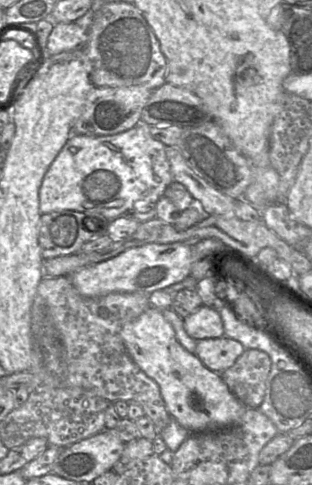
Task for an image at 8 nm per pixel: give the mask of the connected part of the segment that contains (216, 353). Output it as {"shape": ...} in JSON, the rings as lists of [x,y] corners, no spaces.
{"shape":[[[226,336],[197,341],[195,355],[210,370],[221,373],[231,367],[246,348]]]}

